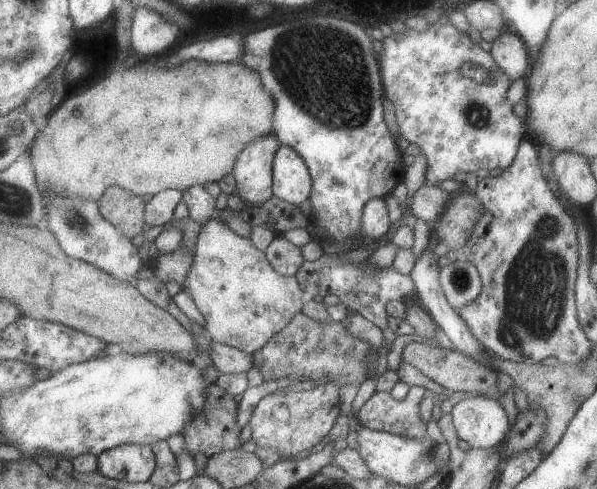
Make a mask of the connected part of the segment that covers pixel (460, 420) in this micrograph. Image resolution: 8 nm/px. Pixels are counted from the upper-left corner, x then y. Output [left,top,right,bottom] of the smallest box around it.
[450,394,509,450]

